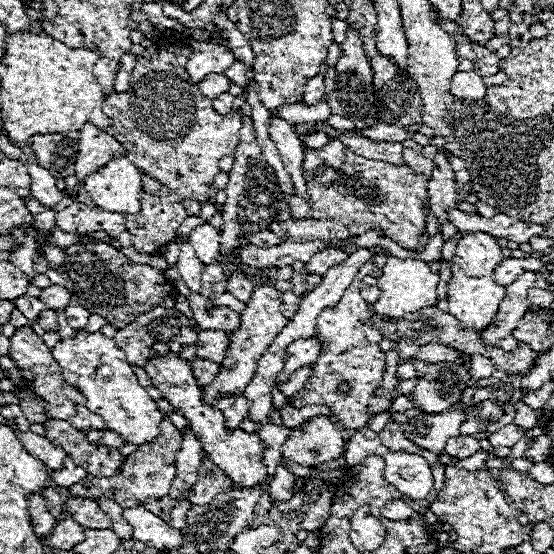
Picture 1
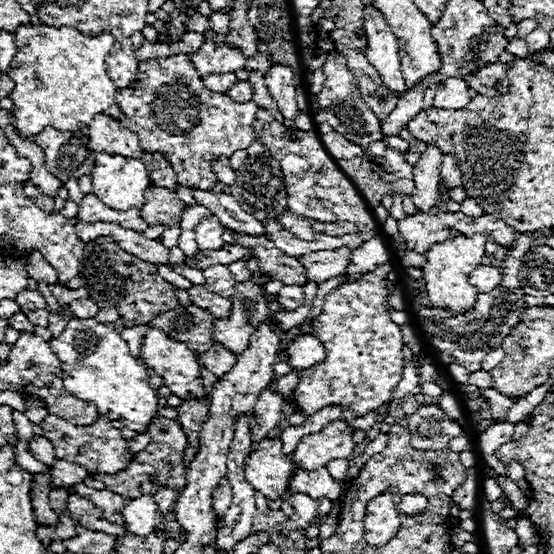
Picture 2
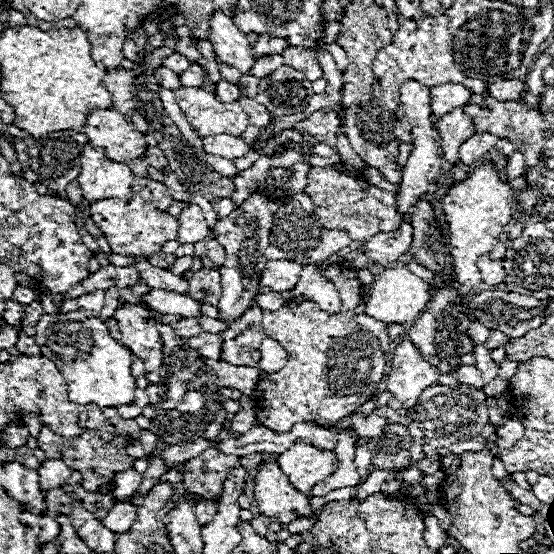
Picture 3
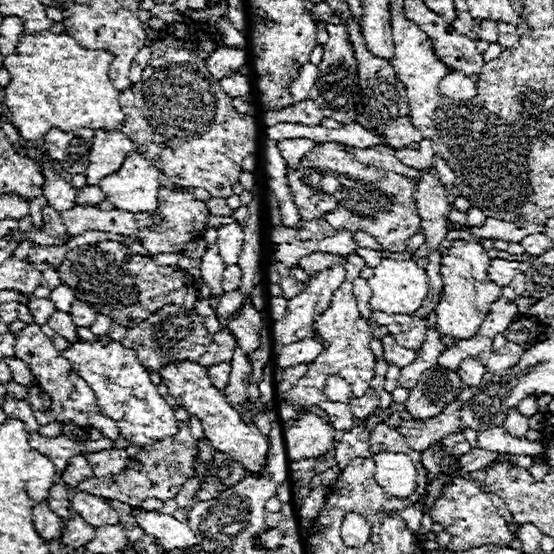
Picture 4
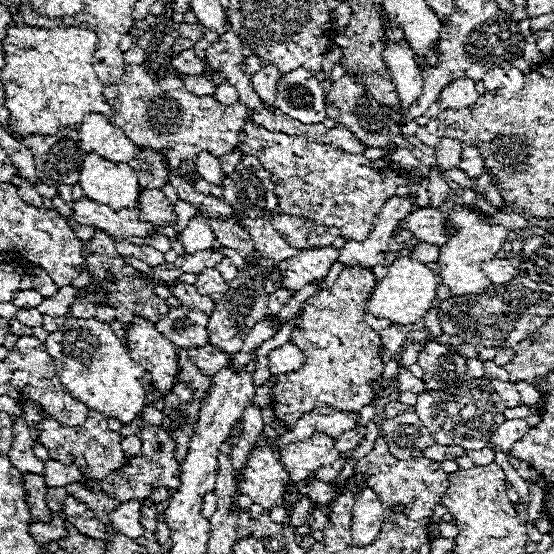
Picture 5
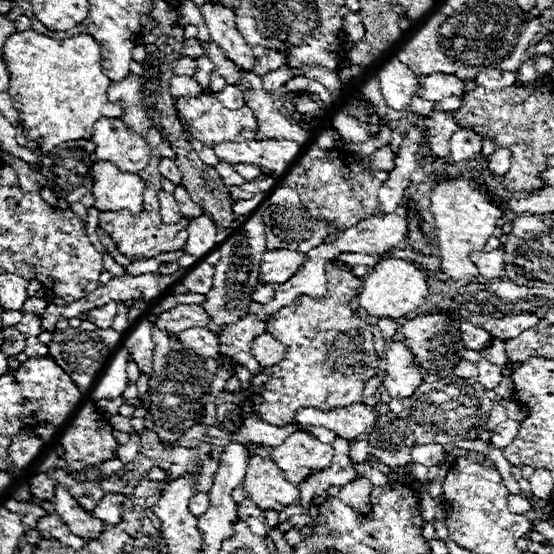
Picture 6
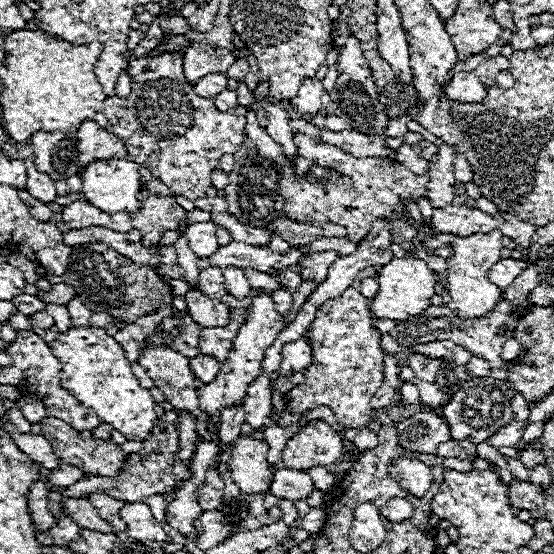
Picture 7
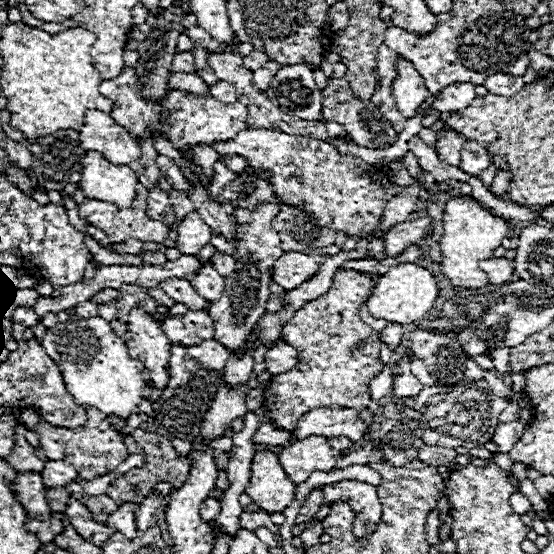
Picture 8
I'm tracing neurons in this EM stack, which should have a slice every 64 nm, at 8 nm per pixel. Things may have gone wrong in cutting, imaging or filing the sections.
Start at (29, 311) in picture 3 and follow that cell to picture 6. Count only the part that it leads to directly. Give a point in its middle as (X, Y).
(130, 287)

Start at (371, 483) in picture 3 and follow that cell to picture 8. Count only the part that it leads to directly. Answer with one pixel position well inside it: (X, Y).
(367, 507)

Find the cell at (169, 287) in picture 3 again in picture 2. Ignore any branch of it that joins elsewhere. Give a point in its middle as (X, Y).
(220, 308)

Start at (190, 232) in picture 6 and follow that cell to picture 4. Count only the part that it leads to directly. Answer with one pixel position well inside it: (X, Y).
(230, 236)

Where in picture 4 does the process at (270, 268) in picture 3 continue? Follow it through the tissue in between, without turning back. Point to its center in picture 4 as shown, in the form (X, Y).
(318, 262)

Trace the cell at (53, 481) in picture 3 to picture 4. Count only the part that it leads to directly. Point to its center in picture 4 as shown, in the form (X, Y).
(78, 470)

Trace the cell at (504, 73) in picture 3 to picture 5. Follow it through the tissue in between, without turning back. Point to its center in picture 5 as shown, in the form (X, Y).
(477, 38)

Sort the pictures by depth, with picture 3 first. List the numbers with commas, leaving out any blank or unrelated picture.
3, 6, 8, 5, 2, 7, 1, 4

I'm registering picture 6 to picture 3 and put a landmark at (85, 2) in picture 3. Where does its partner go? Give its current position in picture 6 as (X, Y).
(93, 9)

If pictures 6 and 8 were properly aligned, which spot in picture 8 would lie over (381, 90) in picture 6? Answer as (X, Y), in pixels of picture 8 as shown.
(398, 105)

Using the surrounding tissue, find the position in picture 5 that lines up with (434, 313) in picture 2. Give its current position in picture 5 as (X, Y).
(454, 306)

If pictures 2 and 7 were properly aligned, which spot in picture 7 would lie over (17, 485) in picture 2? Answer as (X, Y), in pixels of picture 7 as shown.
(14, 486)

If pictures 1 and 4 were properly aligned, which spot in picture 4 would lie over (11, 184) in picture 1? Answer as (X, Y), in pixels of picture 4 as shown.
(20, 183)

